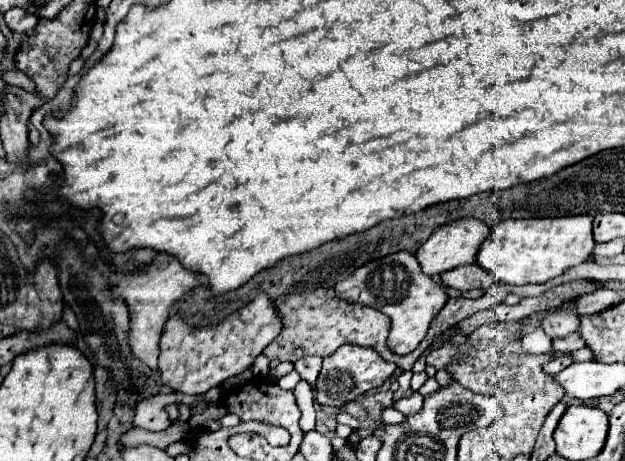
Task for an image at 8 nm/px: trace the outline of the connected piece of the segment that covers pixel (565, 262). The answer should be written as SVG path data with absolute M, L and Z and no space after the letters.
M567 215L549 219L507 219L499 221L491 235L483 241L477 263L491 271L495 279L509 285L545 283L563 275L569 267L581 265L587 255L593 253L593 217L591 215Z

